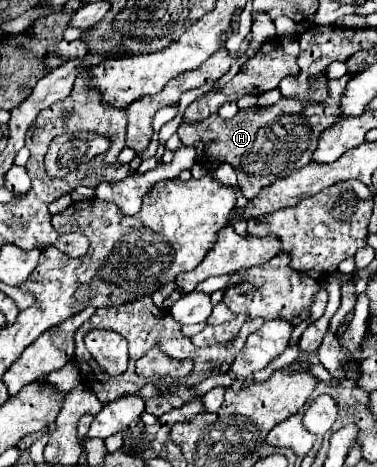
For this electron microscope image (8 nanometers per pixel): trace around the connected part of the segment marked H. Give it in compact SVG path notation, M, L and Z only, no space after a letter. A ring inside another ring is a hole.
M350 76L328 80L328 98L320 104L298 98L280 98L272 106L240 110L230 120L222 120L218 114L210 114L200 122L180 122L178 136L182 144L194 146L198 150L196 162L206 164L206 160L218 158L220 162L230 164L238 174L242 194L250 200L260 194L262 188L280 178L286 178L290 172L310 162L322 130L334 124L340 112L338 104L348 80Z

